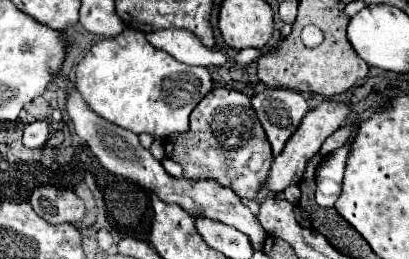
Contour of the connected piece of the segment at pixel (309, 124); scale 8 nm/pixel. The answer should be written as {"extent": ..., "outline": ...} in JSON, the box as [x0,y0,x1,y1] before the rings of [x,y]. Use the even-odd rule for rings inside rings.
{"extent":[266,101,352,191],"outline":[[[322,101],[318,107],[310,109],[308,115],[302,119],[298,131],[288,139],[282,155],[278,155],[272,163],[272,169],[270,169],[270,177],[268,177],[268,183],[266,187],[272,189],[272,191],[282,191],[284,187],[290,187],[290,185],[298,185],[298,181],[302,179],[302,173],[306,169],[306,163],[318,153],[320,145],[336,131],[342,127],[342,123],[350,117],[352,109],[348,103],[340,103],[340,101]]]}

